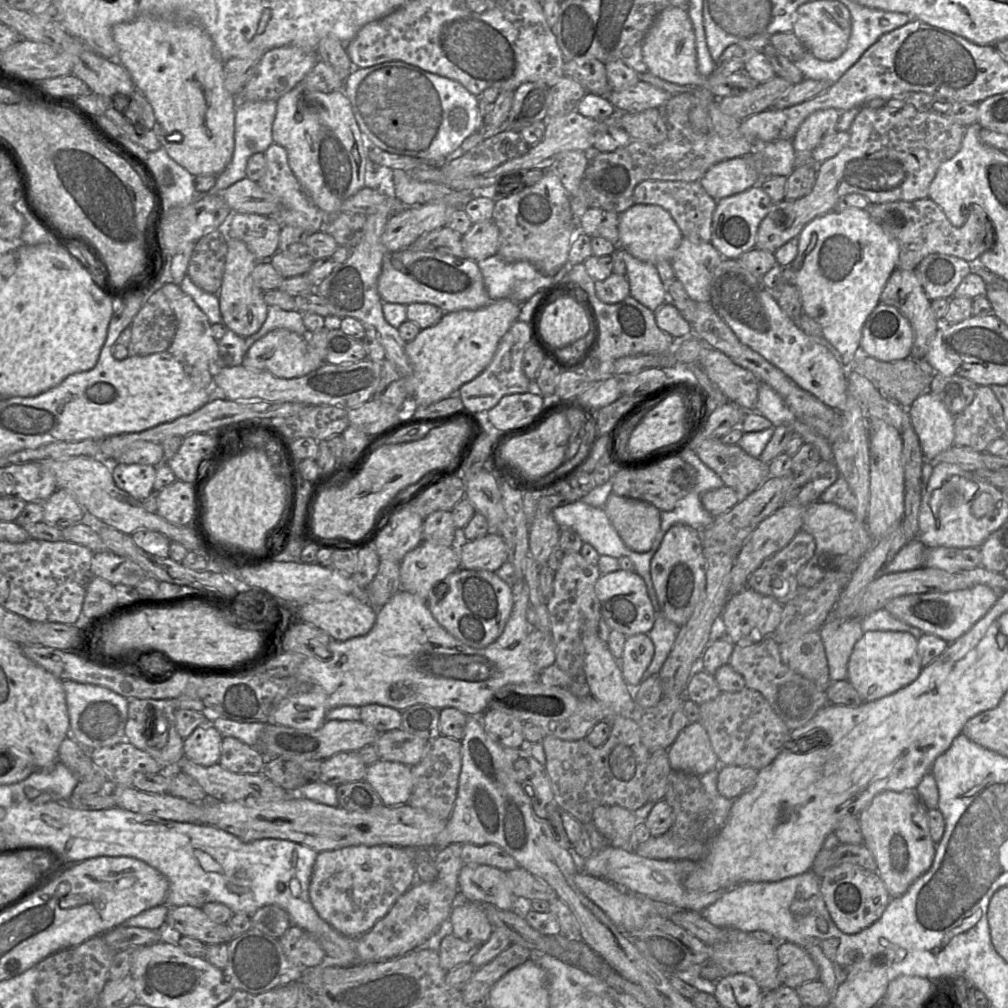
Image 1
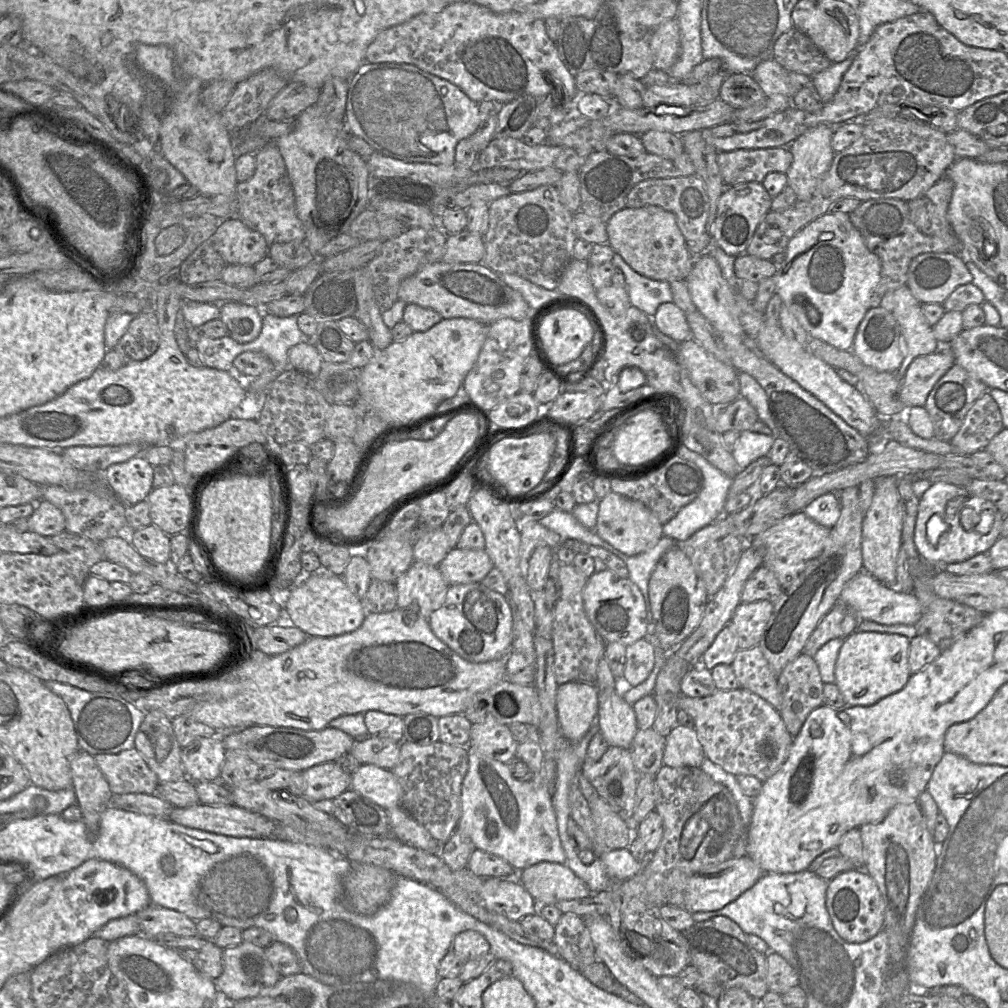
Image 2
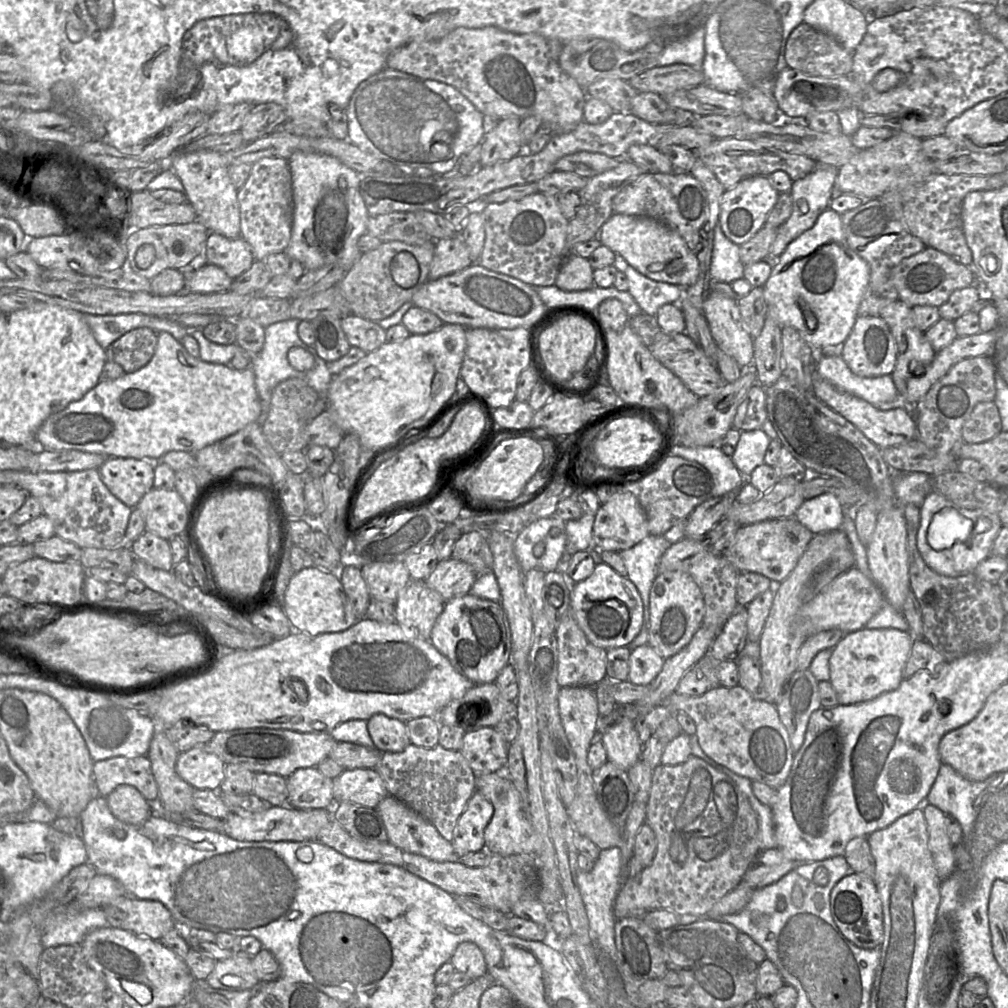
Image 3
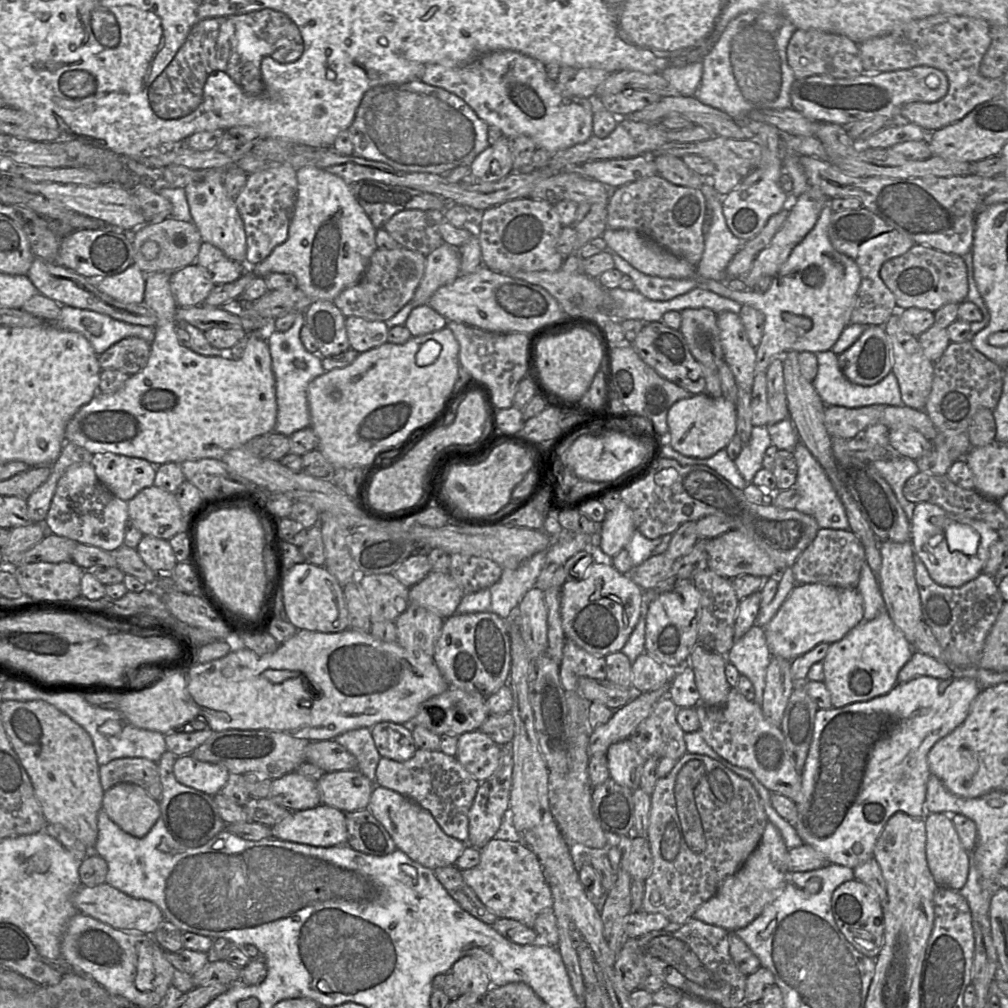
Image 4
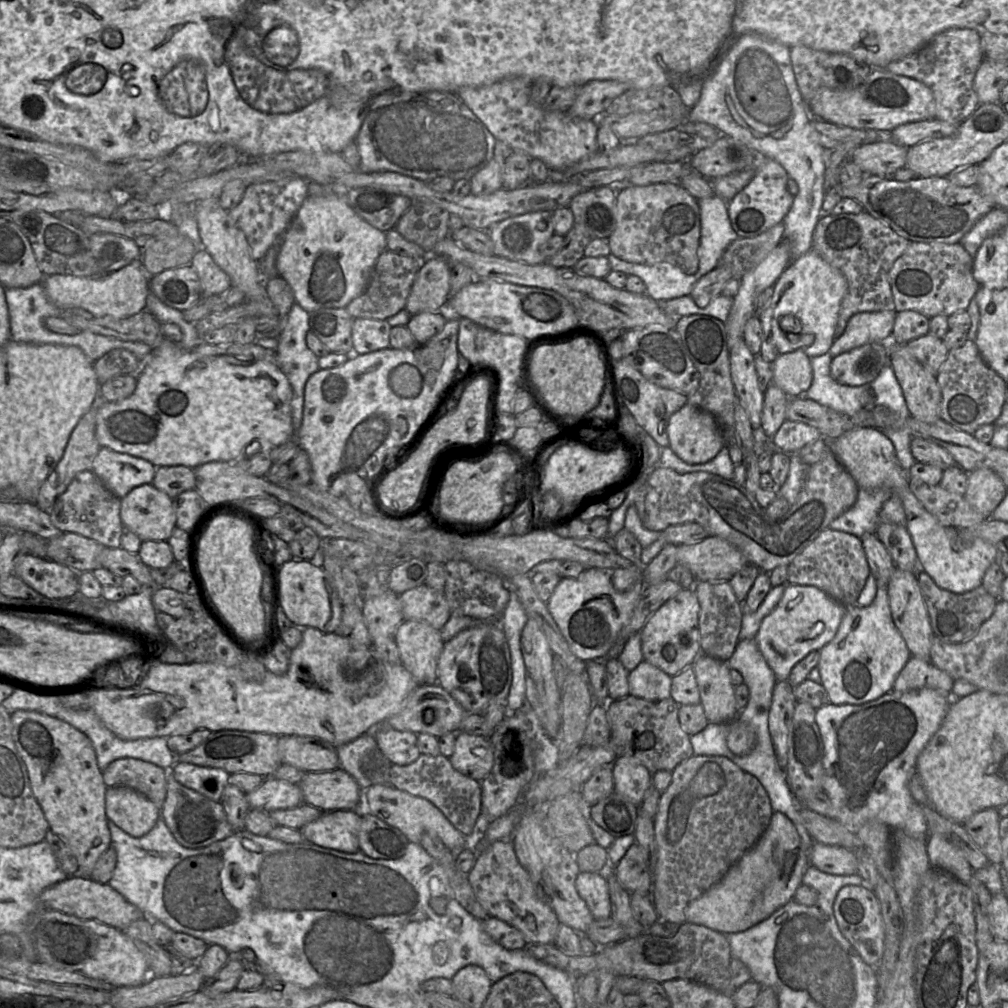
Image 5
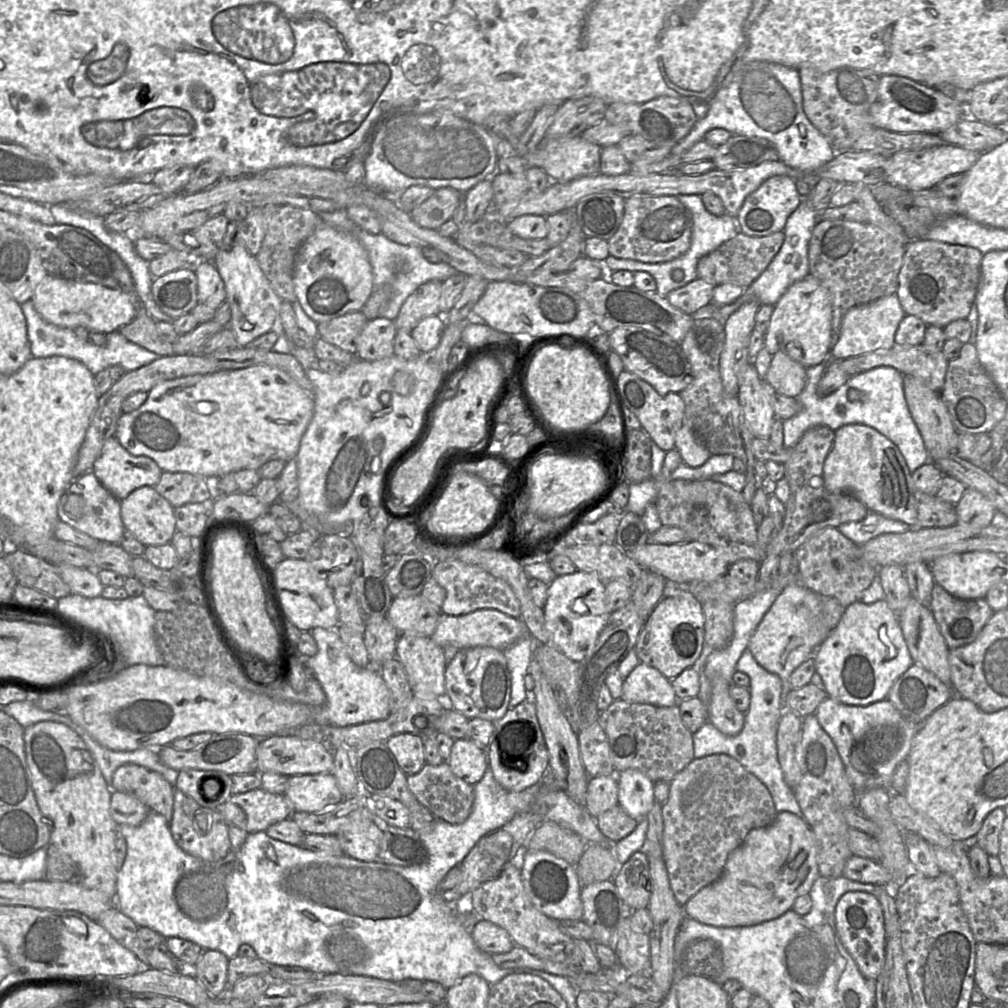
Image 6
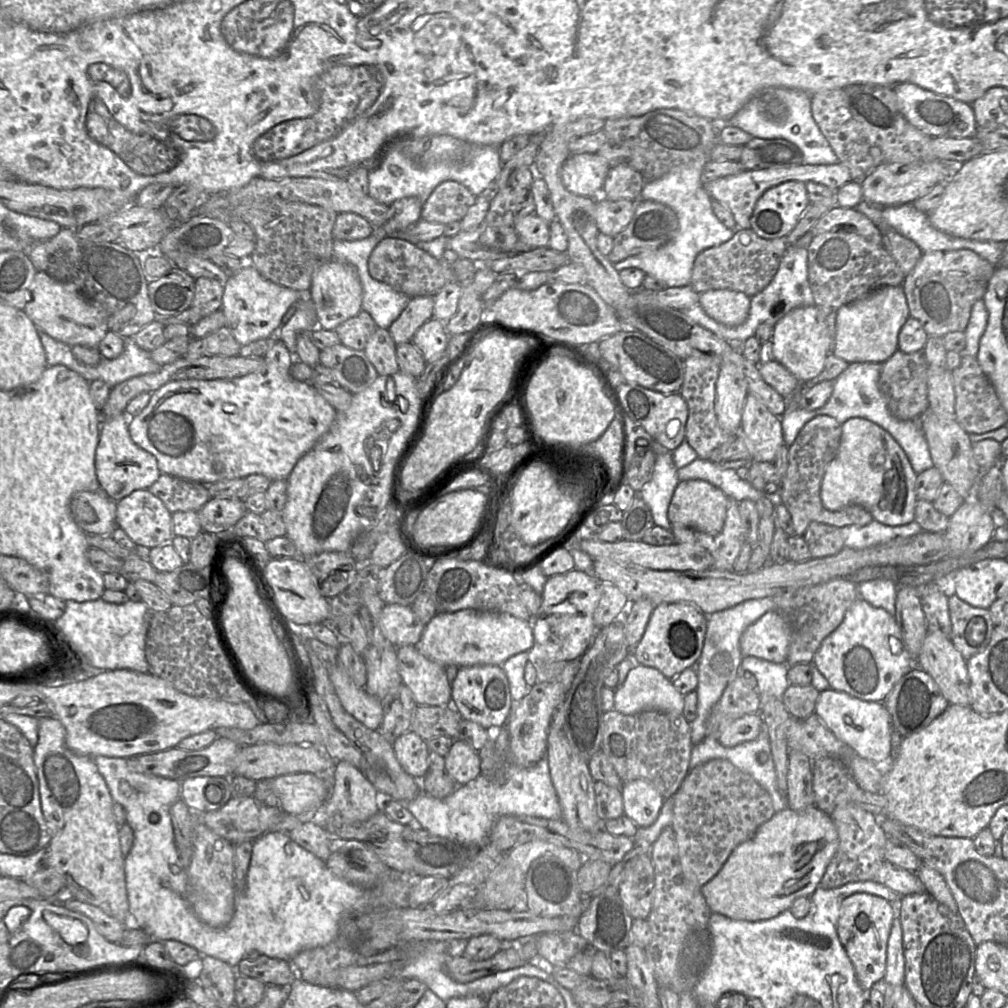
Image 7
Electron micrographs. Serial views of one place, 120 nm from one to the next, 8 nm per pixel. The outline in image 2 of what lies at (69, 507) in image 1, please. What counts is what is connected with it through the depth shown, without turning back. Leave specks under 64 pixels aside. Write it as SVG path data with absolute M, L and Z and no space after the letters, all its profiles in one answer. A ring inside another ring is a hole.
M43 499L35 504L35 511L28 519L29 531L44 537L53 537L66 530L66 522L62 512Z

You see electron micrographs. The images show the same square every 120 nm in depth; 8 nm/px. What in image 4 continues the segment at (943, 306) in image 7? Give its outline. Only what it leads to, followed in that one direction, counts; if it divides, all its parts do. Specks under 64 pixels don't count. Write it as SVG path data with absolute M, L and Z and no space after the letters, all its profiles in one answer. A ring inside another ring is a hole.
M915 244L905 254L885 262L879 271L884 284L893 293L897 310L909 308L936 312L946 304L967 300L967 267L963 257Z

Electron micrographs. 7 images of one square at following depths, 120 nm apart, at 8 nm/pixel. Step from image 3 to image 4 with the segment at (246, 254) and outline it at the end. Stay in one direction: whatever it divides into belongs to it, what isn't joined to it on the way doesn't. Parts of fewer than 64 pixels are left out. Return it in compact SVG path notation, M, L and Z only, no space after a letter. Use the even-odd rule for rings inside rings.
M202 242L196 263L204 269L217 286L236 281L246 271L246 264L228 258L220 249Z

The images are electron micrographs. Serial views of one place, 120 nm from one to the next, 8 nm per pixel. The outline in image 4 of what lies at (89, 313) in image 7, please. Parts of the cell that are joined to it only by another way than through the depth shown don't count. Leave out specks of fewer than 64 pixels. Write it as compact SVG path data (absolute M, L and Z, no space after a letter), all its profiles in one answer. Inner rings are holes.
M132 263L123 272L100 278L97 288L125 304L142 304L144 302L146 275L136 263Z

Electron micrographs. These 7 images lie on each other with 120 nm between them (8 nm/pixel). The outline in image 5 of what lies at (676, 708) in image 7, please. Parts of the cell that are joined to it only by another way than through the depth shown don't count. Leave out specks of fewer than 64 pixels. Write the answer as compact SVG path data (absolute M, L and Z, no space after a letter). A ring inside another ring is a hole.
M646 660L629 672L629 695L650 701L670 698L672 677Z

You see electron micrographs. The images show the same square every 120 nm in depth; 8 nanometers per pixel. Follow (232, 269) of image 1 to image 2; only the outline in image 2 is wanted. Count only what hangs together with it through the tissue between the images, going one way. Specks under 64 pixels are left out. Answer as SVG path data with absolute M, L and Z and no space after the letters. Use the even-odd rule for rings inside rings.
M227 302L220 305L220 319L230 335L239 343L254 341L263 326L262 308L240 302Z

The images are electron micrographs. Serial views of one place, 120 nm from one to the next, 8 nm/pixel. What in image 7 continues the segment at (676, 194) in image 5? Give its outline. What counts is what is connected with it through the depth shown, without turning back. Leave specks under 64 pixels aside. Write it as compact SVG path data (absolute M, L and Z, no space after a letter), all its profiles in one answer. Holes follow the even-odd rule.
M639 199L629 224L613 238L613 248L607 256L612 264L642 253L651 253L672 240L678 232L679 220L675 211L662 203Z

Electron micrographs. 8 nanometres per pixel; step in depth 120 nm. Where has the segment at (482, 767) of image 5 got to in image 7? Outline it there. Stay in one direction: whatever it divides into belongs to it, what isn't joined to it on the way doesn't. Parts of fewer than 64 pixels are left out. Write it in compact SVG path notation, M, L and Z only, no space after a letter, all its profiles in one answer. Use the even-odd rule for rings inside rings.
M454 739L445 756L445 772L458 785L466 785L481 774L479 751L467 742Z

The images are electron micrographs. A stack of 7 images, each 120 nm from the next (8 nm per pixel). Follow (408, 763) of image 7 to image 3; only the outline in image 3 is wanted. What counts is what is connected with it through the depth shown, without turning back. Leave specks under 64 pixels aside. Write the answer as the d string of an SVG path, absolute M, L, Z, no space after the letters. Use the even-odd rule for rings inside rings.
M375 714L367 720L367 727L375 748L381 752L401 752L411 743L402 720Z

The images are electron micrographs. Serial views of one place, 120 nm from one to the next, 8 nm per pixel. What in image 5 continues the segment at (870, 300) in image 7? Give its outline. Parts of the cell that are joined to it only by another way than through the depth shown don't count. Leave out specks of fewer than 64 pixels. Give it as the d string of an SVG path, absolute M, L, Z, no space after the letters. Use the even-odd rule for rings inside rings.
M895 310L861 312L853 315L841 336L835 339L829 353L832 357L873 342L891 340Z

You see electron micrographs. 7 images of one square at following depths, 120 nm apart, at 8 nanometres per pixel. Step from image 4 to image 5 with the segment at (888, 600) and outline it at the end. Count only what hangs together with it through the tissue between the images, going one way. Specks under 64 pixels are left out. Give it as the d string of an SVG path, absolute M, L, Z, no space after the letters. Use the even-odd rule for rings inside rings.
M895 567L887 583L887 592L893 621L912 656L930 661L931 639L934 634L919 586L917 572Z

